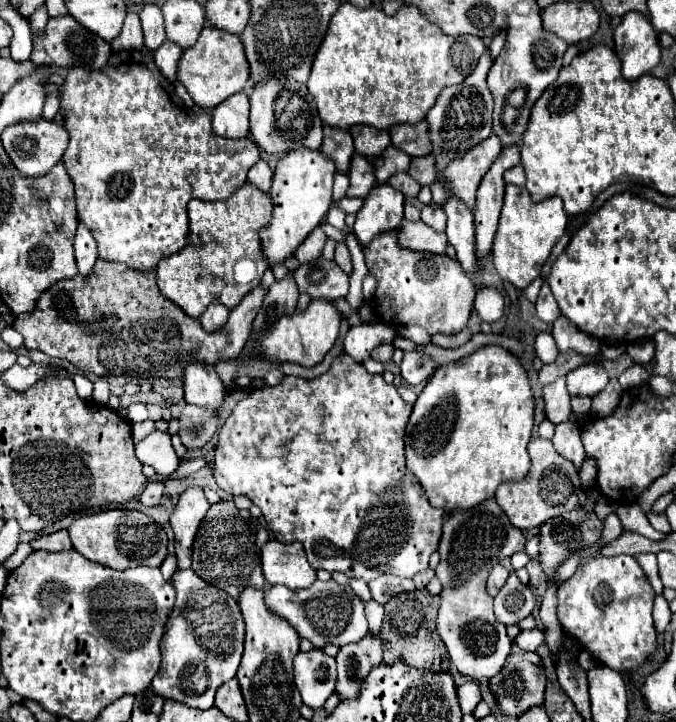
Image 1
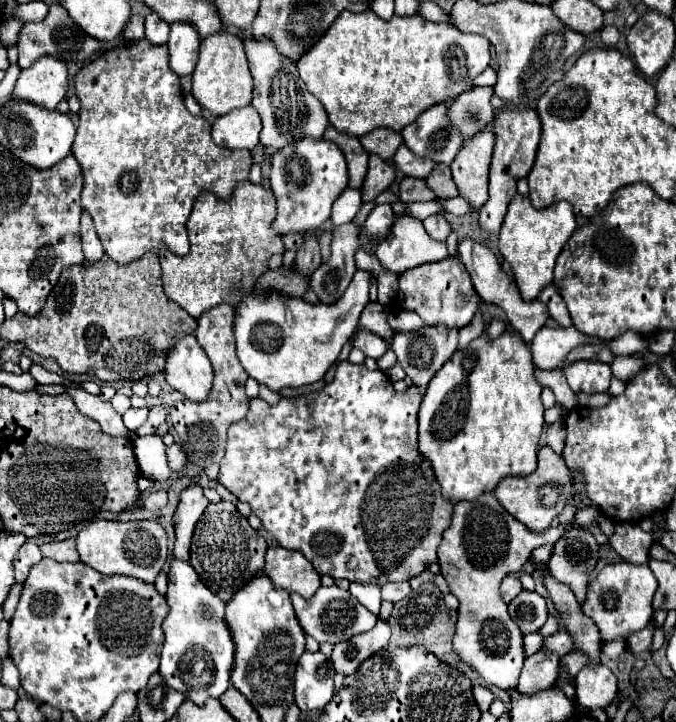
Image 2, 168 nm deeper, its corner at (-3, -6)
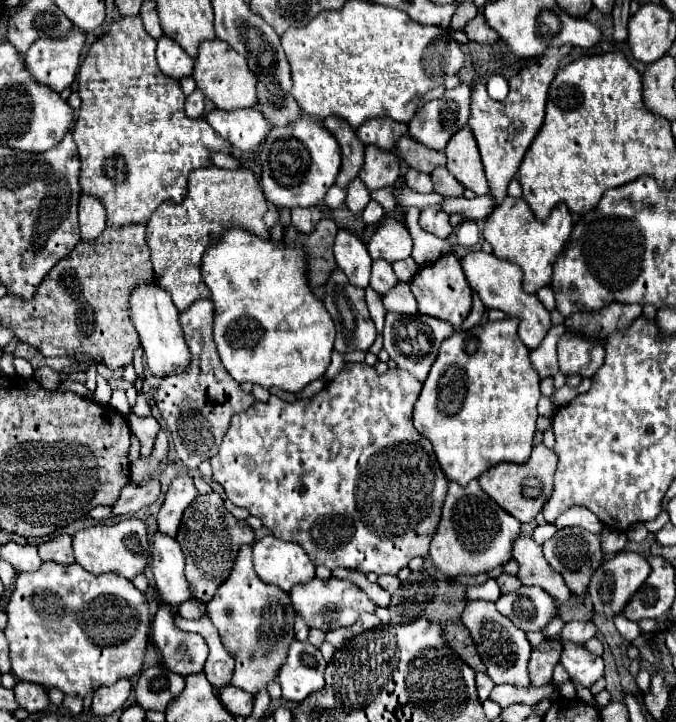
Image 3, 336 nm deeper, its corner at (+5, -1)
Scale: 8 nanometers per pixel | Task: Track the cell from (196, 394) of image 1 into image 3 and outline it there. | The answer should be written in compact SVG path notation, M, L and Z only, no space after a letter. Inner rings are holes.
M157 281L149 283L139 283L137 289L133 291L135 295L129 299L131 301L131 317L135 323L135 329L141 337L141 347L145 351L145 361L149 371L155 377L167 377L177 371L187 371L191 367L191 357L189 357L189 345L185 341L181 323L179 323L179 311L175 309L173 301L169 299L169 293L165 293Z

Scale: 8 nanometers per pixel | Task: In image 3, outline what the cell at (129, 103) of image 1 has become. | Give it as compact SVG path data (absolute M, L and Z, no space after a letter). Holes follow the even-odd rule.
M121 17L117 19L113 25L111 25L111 31L105 33L101 39L97 39L87 57L83 59L81 67L79 67L79 77L77 77L77 83L79 83L79 97L81 97L81 107L79 107L79 115L77 115L77 121L75 121L75 127L73 127L73 141L77 145L77 151L79 151L79 159L81 159L81 177L79 177L79 185L81 185L81 191L85 195L91 195L95 199L99 199L107 211L107 227L123 227L123 225L139 225L139 223L147 223L149 217L153 215L153 211L161 205L161 203L181 203L181 199L185 199L187 195L187 177L193 169L201 169L201 167L209 167L211 165L211 153L217 151L217 153L231 153L231 143L225 143L225 139L221 139L221 135L217 135L213 131L213 127L209 127L209 123L205 123L203 117L199 119L189 119L183 111L183 101L185 101L185 95L179 87L179 81L177 79L171 79L169 75L161 73L157 69L157 63L155 63L155 45L157 41L153 37L147 35L143 23L139 17Z

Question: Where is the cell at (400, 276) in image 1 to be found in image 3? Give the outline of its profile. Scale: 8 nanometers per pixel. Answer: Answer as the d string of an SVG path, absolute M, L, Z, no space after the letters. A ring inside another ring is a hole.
M443 255L435 263L423 265L411 281L411 291L417 299L419 313L443 319L443 321L451 323L455 329L459 329L459 325L465 321L465 317L471 311L471 287L467 283L461 263L455 255Z

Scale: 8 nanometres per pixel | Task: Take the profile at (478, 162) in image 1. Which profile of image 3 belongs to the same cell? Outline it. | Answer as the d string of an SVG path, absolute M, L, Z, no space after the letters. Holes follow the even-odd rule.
M465 125L461 127L445 147L447 169L449 173L467 189L475 191L475 195L485 195L489 185L483 173L481 157L477 143L473 139L473 131Z

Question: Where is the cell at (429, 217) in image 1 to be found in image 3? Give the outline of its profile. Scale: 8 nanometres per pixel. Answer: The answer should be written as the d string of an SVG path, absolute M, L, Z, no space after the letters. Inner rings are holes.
M425 207L421 211L419 225L421 225L421 229L425 229L441 239L445 239L453 231L453 227L449 225L449 215L445 211L439 211L437 207Z

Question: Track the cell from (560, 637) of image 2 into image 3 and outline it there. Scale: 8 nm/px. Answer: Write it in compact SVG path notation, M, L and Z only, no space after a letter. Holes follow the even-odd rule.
M571 621L571 623L565 623L565 627L561 629L561 635L559 639L563 643L585 643L587 639L591 639L595 635L595 629L591 623L585 623L585 621Z

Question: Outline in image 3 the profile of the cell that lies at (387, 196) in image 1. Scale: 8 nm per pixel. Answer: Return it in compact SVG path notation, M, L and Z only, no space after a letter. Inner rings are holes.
M369 201L365 211L363 211L363 221L365 223L379 223L379 219L385 215L383 207L377 201Z

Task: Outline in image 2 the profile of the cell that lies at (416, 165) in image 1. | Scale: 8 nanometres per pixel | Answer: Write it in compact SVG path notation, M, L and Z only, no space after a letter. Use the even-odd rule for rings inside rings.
M437 164L433 168L433 172L425 178L425 182L435 192L437 198L455 198L455 196L459 196L457 186L453 184L451 170L449 170L447 164Z

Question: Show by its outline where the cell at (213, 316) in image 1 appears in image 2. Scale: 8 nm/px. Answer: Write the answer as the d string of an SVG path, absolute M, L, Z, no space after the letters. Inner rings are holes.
M217 304L201 314L197 320L197 332L195 338L203 346L205 354L211 360L213 366L213 388L209 394L209 400L201 404L193 404L187 398L175 402L169 408L169 422L177 436L181 438L181 446L189 458L191 464L197 464L201 468L215 464L223 458L225 442L227 442L227 428L233 422L239 422L245 418L249 410L249 398L245 396L245 382L247 372L241 368L241 362L235 354L235 338L233 338L233 308L229 304Z

